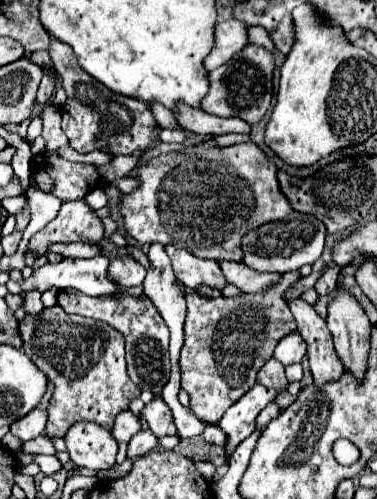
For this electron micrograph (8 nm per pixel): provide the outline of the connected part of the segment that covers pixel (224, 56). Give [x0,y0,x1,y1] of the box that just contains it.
[204,19,250,71]

